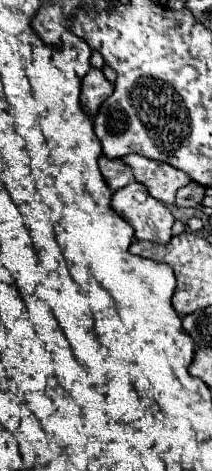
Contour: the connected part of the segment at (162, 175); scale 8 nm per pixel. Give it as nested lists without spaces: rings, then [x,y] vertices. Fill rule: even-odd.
[[[130,153],[128,157],[124,157],[124,161],[134,169],[136,181],[144,183],[150,195],[166,205],[172,205],[176,191],[192,181],[184,171],[168,163],[146,159],[136,153]]]

